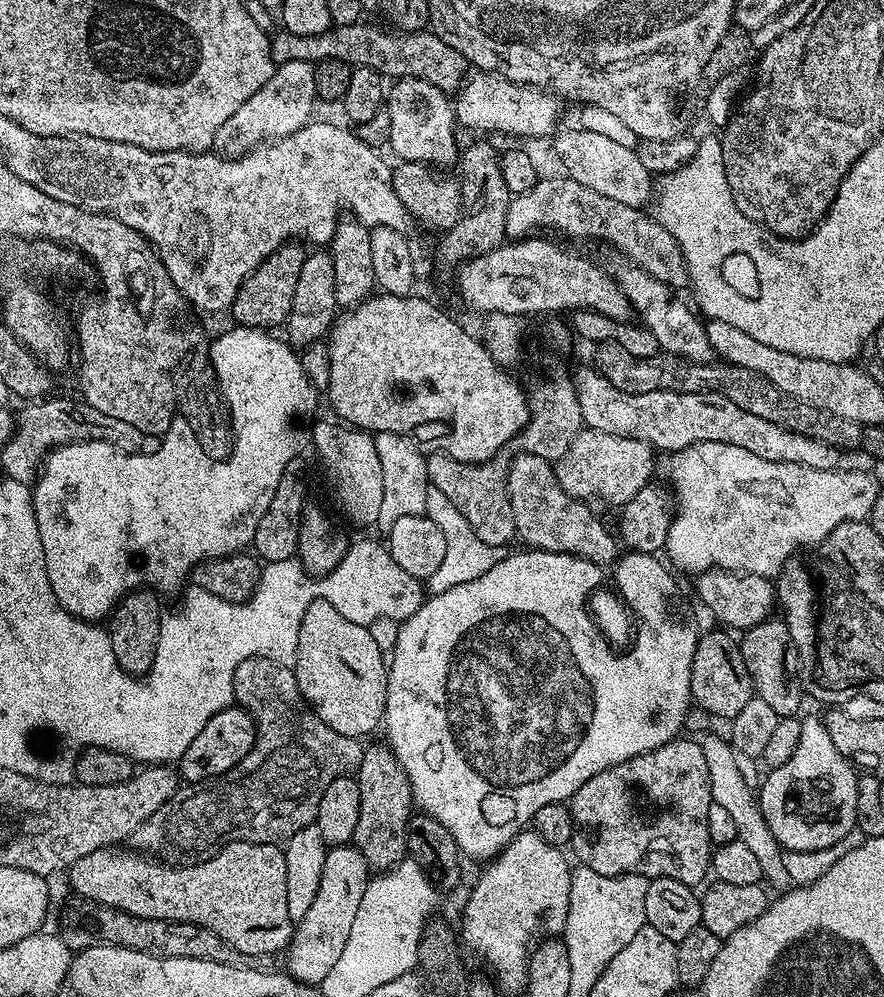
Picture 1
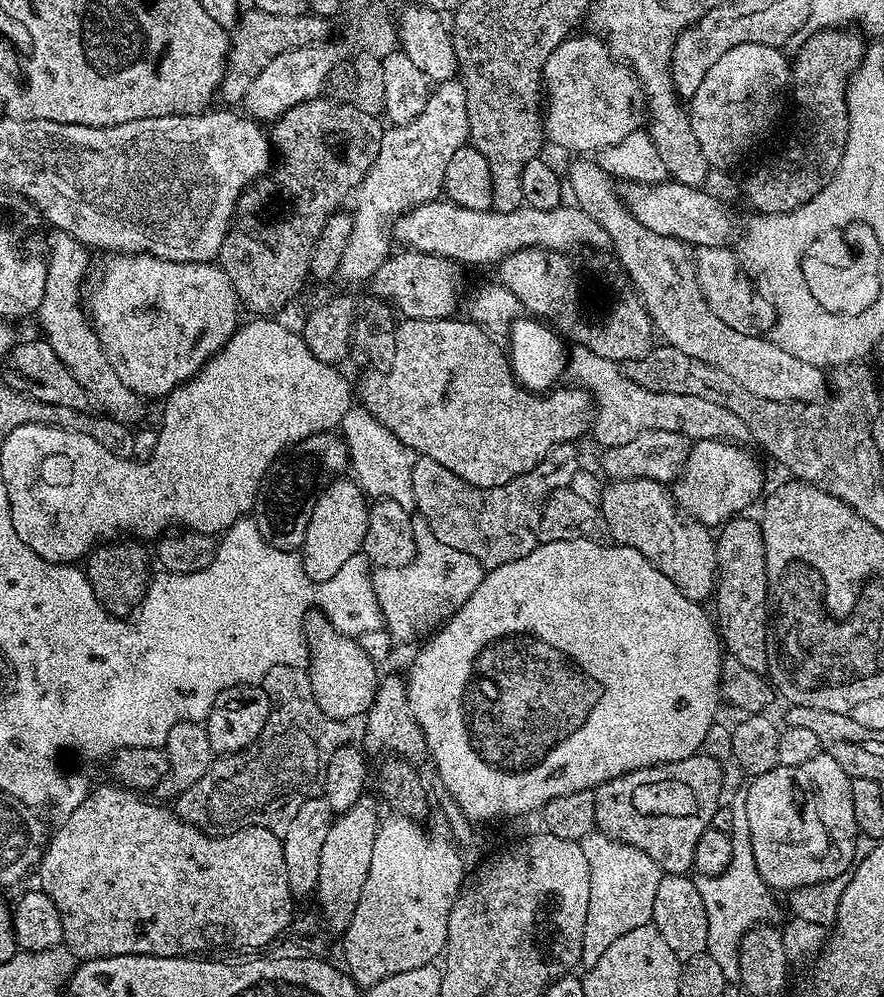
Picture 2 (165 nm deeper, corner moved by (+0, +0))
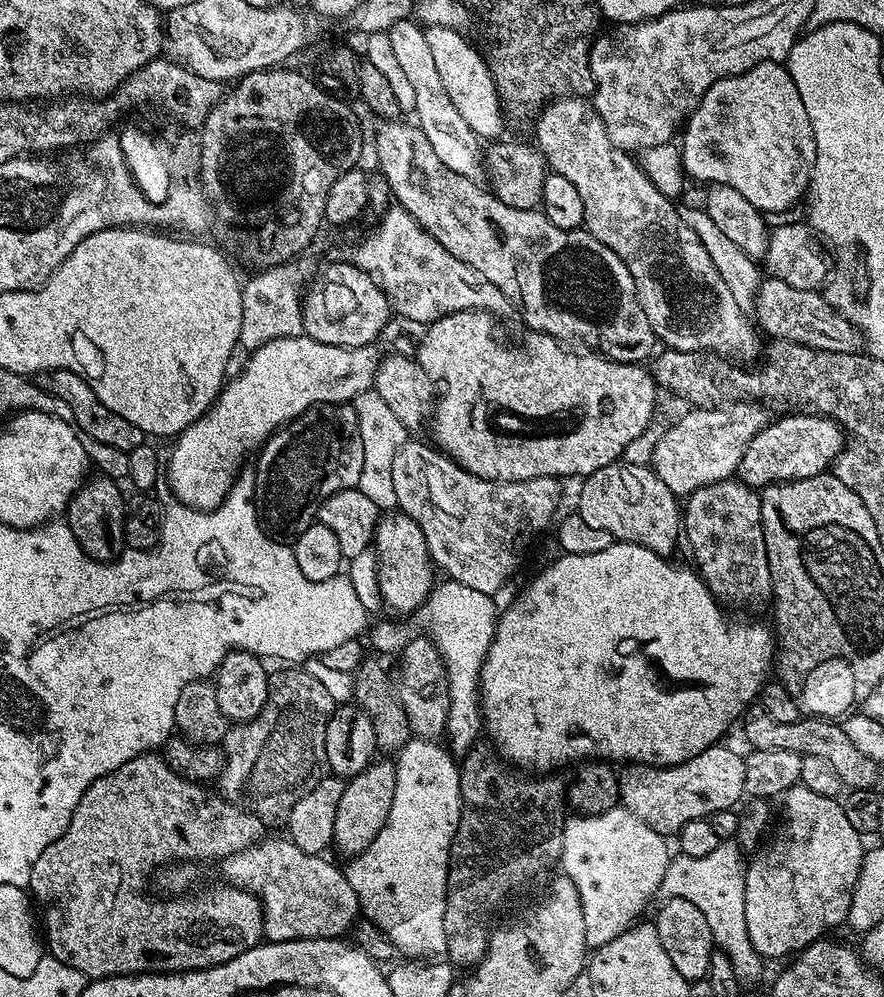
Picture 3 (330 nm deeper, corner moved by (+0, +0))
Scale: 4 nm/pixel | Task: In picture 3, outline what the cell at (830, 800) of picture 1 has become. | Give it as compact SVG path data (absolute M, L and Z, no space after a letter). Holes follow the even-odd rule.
M798 783L784 793L782 803L784 829L773 838L772 844L765 843L755 853L757 856L747 861L744 869L746 934L750 934L752 944L761 957L769 961L779 956L795 957L815 940L827 937L831 928L847 921L854 886L858 882L866 851L865 841L860 832L850 826L843 803L837 797L814 794L814 790L806 790L804 784Z

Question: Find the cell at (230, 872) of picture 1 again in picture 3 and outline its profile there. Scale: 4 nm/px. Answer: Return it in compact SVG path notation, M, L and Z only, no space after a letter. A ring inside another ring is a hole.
M152 750L130 758L130 762L118 766L118 770L98 778L88 787L86 794L82 794L66 830L58 839L50 842L50 846L46 846L46 850L42 850L42 855L38 857L38 862L34 862L34 866L26 878L30 895L42 913L42 932L46 937L47 951L54 959L74 970L78 970L89 981L105 980L111 976L142 976L162 972L203 972L205 968L217 968L220 964L238 958L238 954L256 947L265 939L264 911L260 905L260 897L252 892L247 892L241 888L223 886L224 888L208 888L205 892L198 893L197 896L184 894L179 898L166 898L170 900L151 900L144 893L144 879L156 867L159 869L161 866L168 866L173 862L201 862L200 860L223 862L228 856L233 856L235 852L253 847L265 839L266 826L258 817L247 812L245 808L238 807L237 804L231 804L229 800L225 800L219 794L208 796L208 792L204 788L207 787L203 783L183 780L177 772L170 770L170 766L164 760L163 755Z

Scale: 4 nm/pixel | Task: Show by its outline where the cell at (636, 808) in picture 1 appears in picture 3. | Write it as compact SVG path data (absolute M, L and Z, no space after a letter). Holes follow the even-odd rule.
M724 747L707 748L693 760L669 768L655 768L653 764L625 767L625 772L619 773L620 804L661 834L679 833L686 822L710 818L718 810L735 809L740 796L745 795L746 766L741 753Z

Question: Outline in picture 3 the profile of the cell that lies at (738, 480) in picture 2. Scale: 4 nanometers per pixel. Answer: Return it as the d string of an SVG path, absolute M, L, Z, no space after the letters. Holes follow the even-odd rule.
M788 414L781 420L773 419L746 446L746 454L738 469L739 479L757 490L763 490L770 484L782 480L814 478L829 471L836 456L846 443L844 432L839 424L829 416L815 414Z

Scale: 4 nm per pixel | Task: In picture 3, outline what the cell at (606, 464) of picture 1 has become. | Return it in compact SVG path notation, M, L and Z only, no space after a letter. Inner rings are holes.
M736 402L719 408L692 408L686 418L682 418L677 425L670 426L666 434L658 439L650 463L652 471L658 474L658 478L662 478L662 482L666 482L666 486L670 486L670 490L678 498L687 498L691 492L702 486L735 477L746 454L746 446L750 446L754 434L761 432L770 420L767 410L756 404L759 403Z

